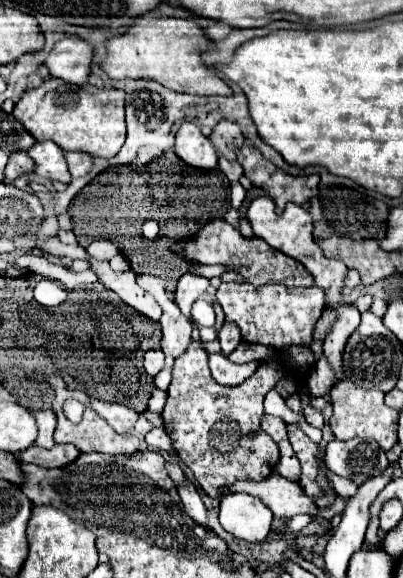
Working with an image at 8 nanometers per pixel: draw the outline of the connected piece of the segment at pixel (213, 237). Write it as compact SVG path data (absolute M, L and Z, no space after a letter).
M210 220L206 226L188 242L176 242L172 244L172 250L180 254L182 258L196 262L196 264L222 264L228 266L232 272L242 274L242 278L254 286L264 286L266 282L284 284L288 288L292 286L312 286L314 278L310 272L294 258L270 248L262 238L244 238L234 226L230 226L226 220Z

